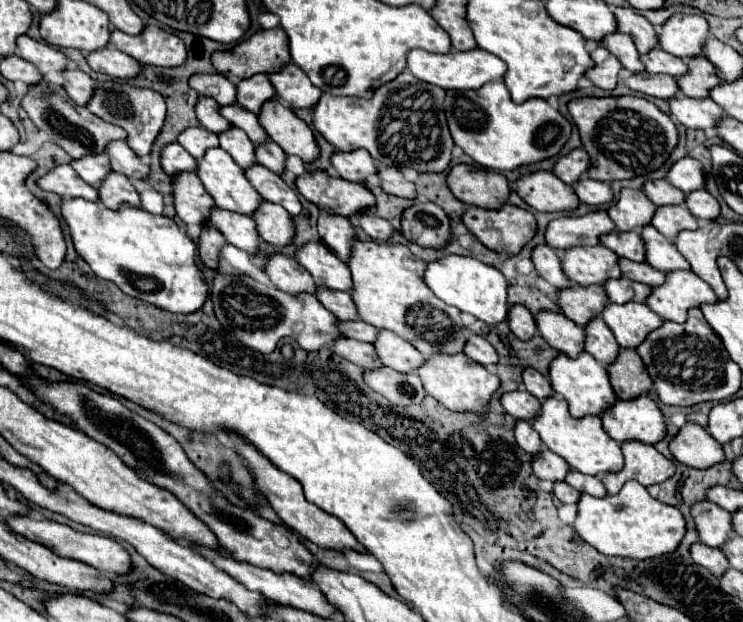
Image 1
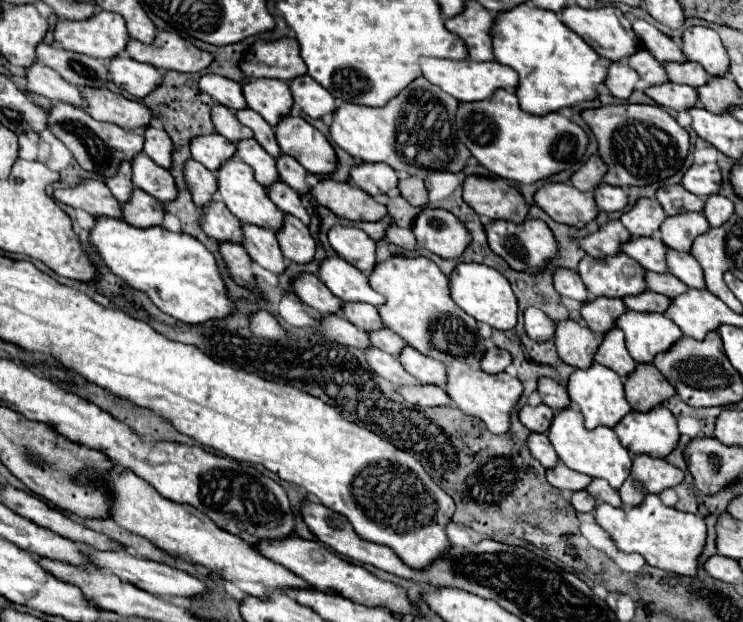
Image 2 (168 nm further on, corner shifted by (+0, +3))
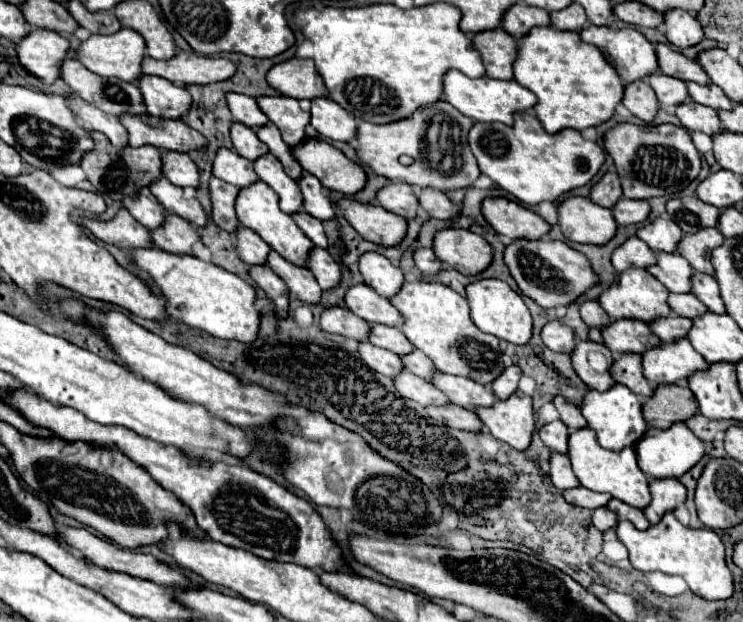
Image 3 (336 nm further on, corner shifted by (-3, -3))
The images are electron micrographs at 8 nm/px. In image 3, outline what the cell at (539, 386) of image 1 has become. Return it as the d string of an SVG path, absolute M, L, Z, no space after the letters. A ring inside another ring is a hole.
M557 396L557 398L553 400L553 404L555 404L555 408L557 408L559 414L561 414L561 422L565 422L571 430L587 428L587 422L585 422L579 406L571 404L571 402L569 402L567 398L563 398L563 396Z

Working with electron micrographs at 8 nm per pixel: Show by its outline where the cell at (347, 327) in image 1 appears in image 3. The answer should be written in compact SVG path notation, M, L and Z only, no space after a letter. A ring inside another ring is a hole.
M415 350L413 354L401 356L401 360L407 366L407 370L411 370L415 376L423 378L425 382L433 382L433 376L437 374L437 368L421 350Z

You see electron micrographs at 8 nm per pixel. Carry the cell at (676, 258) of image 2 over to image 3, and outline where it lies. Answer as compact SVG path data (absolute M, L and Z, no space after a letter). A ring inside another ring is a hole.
M695 272L693 276L693 294L715 314L725 314L723 300L719 298L719 286L713 276Z

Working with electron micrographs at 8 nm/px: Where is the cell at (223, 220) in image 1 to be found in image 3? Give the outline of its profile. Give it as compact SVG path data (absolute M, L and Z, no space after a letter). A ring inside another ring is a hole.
M271 250L267 258L267 266L289 286L289 292L293 298L305 302L305 304L319 304L321 300L321 288L315 282L315 276L305 268L293 266L285 258L281 258L275 250Z

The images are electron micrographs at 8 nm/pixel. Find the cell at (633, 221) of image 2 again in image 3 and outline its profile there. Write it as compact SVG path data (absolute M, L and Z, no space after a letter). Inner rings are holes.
M657 218L655 222L643 226L637 236L653 250L653 252L675 252L679 238L683 238L683 232L679 226L669 218Z

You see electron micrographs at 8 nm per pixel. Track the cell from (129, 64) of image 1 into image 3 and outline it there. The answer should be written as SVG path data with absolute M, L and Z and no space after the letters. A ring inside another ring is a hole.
M143 76L139 78L137 86L143 92L143 100L151 116L163 120L181 120L191 108L191 94L159 76Z

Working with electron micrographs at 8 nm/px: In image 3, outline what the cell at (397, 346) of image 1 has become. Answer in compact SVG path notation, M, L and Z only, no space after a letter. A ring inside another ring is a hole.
M437 372L433 384L447 394L447 398L467 410L475 410L479 406L493 406L495 404L495 394L491 390L487 390L483 384L465 378L465 376L447 376Z

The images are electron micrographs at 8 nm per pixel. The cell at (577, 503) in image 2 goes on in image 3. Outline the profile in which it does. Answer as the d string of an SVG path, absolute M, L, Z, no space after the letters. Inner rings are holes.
M597 508L597 510L593 510L593 526L599 532L615 528L615 522L619 522L619 518L609 508Z

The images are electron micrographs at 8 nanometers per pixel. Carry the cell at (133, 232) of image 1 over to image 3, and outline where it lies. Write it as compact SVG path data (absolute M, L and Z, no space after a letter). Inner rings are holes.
M159 248L133 250L135 264L149 272L163 296L167 298L167 312L195 330L205 330L215 338L237 340L243 344L251 344L257 340L261 316L255 310L255 288L243 278L215 266L207 264L195 256L177 256L163 252Z

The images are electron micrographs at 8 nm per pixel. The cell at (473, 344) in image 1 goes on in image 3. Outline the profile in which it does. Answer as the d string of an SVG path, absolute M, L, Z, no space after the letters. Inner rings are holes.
M509 366L505 368L505 372L493 382L493 392L499 400L507 400L507 396L511 396L517 390L517 384L521 380L523 372L517 366Z

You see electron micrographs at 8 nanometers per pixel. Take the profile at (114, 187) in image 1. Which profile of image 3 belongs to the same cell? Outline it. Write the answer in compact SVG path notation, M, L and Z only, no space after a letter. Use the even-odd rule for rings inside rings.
M167 214L167 220L157 230L151 230L153 244L169 254L189 254L193 256L193 244L199 242L199 232L193 230L183 218Z

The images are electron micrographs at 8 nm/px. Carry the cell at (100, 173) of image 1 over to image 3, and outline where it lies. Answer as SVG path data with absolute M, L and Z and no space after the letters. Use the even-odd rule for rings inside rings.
M143 188L139 192L139 196L135 200L125 198L123 200L125 208L131 212L131 216L143 224L147 230L153 230L155 226L159 226L159 222L163 222L163 214L167 214L167 210L159 204L159 200L149 192L149 188Z

